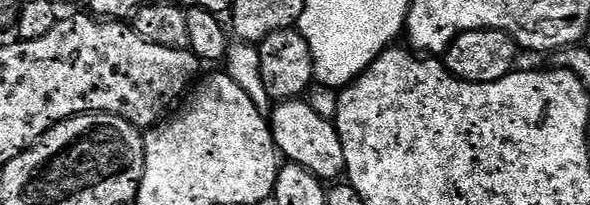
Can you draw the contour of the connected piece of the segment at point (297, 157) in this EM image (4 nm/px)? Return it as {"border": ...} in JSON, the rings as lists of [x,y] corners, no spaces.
{"border":[[[307,99],[278,102],[269,114],[269,124],[275,147],[288,162],[305,167],[324,183],[334,182],[344,176],[347,164],[339,133],[334,124],[328,118],[326,121]]]}

